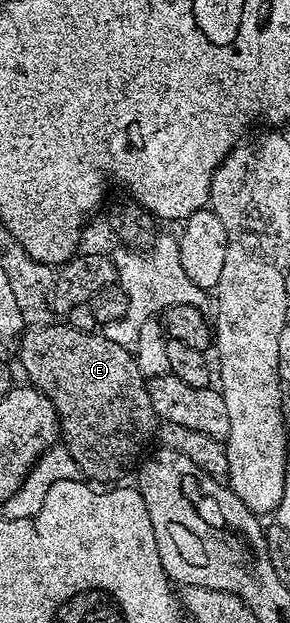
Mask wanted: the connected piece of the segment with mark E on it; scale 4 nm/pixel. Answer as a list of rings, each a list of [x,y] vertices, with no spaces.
[[[68,324],[28,329],[17,345],[27,365],[26,381],[41,391],[59,414],[61,444],[77,460],[80,475],[95,484],[115,484],[126,479],[123,477],[130,472],[131,465],[133,470],[140,461],[139,453],[153,442],[157,430],[155,409],[147,391],[148,379],[144,378],[134,353],[107,339],[102,332],[86,334]]]

